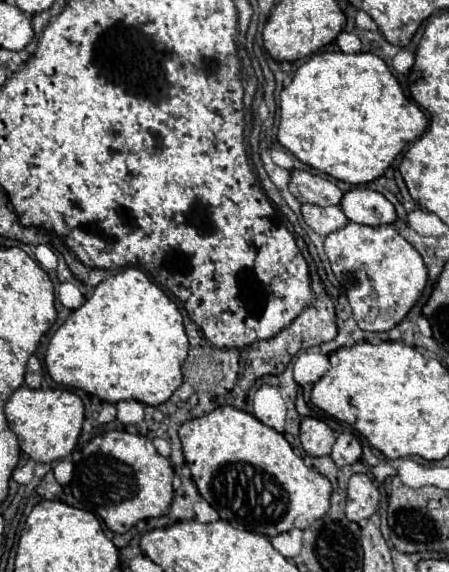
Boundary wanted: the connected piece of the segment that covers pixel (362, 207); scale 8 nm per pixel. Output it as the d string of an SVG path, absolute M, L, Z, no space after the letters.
M369 188L347 190L341 198L339 208L351 222L367 226L393 224L397 218L393 204L383 194Z

